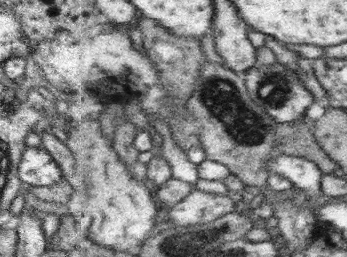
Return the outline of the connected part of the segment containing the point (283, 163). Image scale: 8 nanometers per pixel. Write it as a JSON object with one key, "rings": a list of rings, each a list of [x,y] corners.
{"rings":[[[280,155],[271,161],[269,169],[273,174],[287,178],[294,186],[307,192],[309,197],[318,197],[321,192],[324,193],[322,185],[325,174],[313,160],[301,156]]]}

